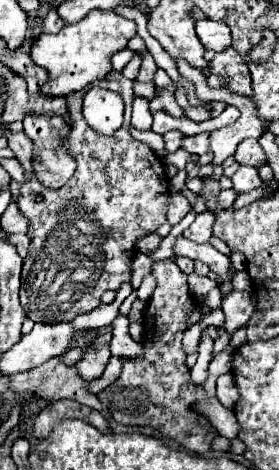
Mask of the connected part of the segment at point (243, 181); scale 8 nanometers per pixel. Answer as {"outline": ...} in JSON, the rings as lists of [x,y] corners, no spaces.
{"outline":[[[239,166],[239,170],[233,174],[231,180],[233,180],[233,188],[239,194],[249,192],[249,190],[253,190],[253,188],[257,188],[257,186],[263,184],[257,168],[253,168],[253,166]]]}

